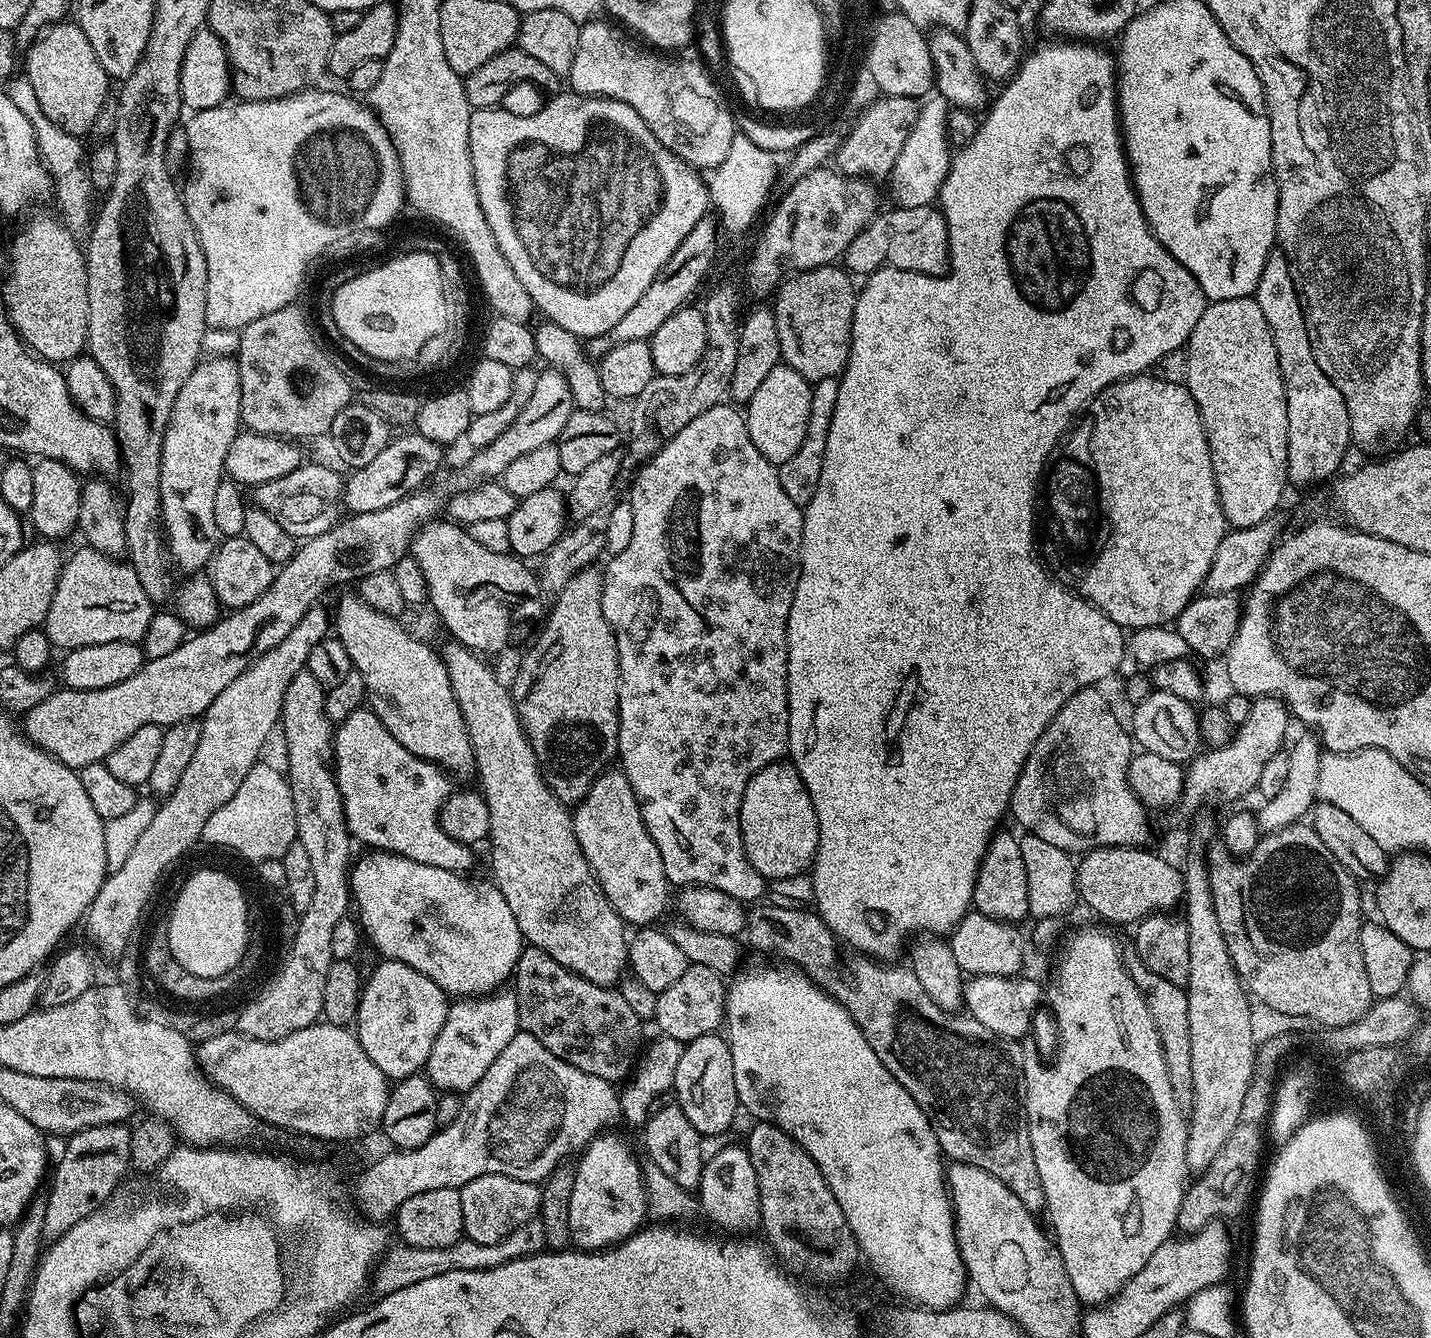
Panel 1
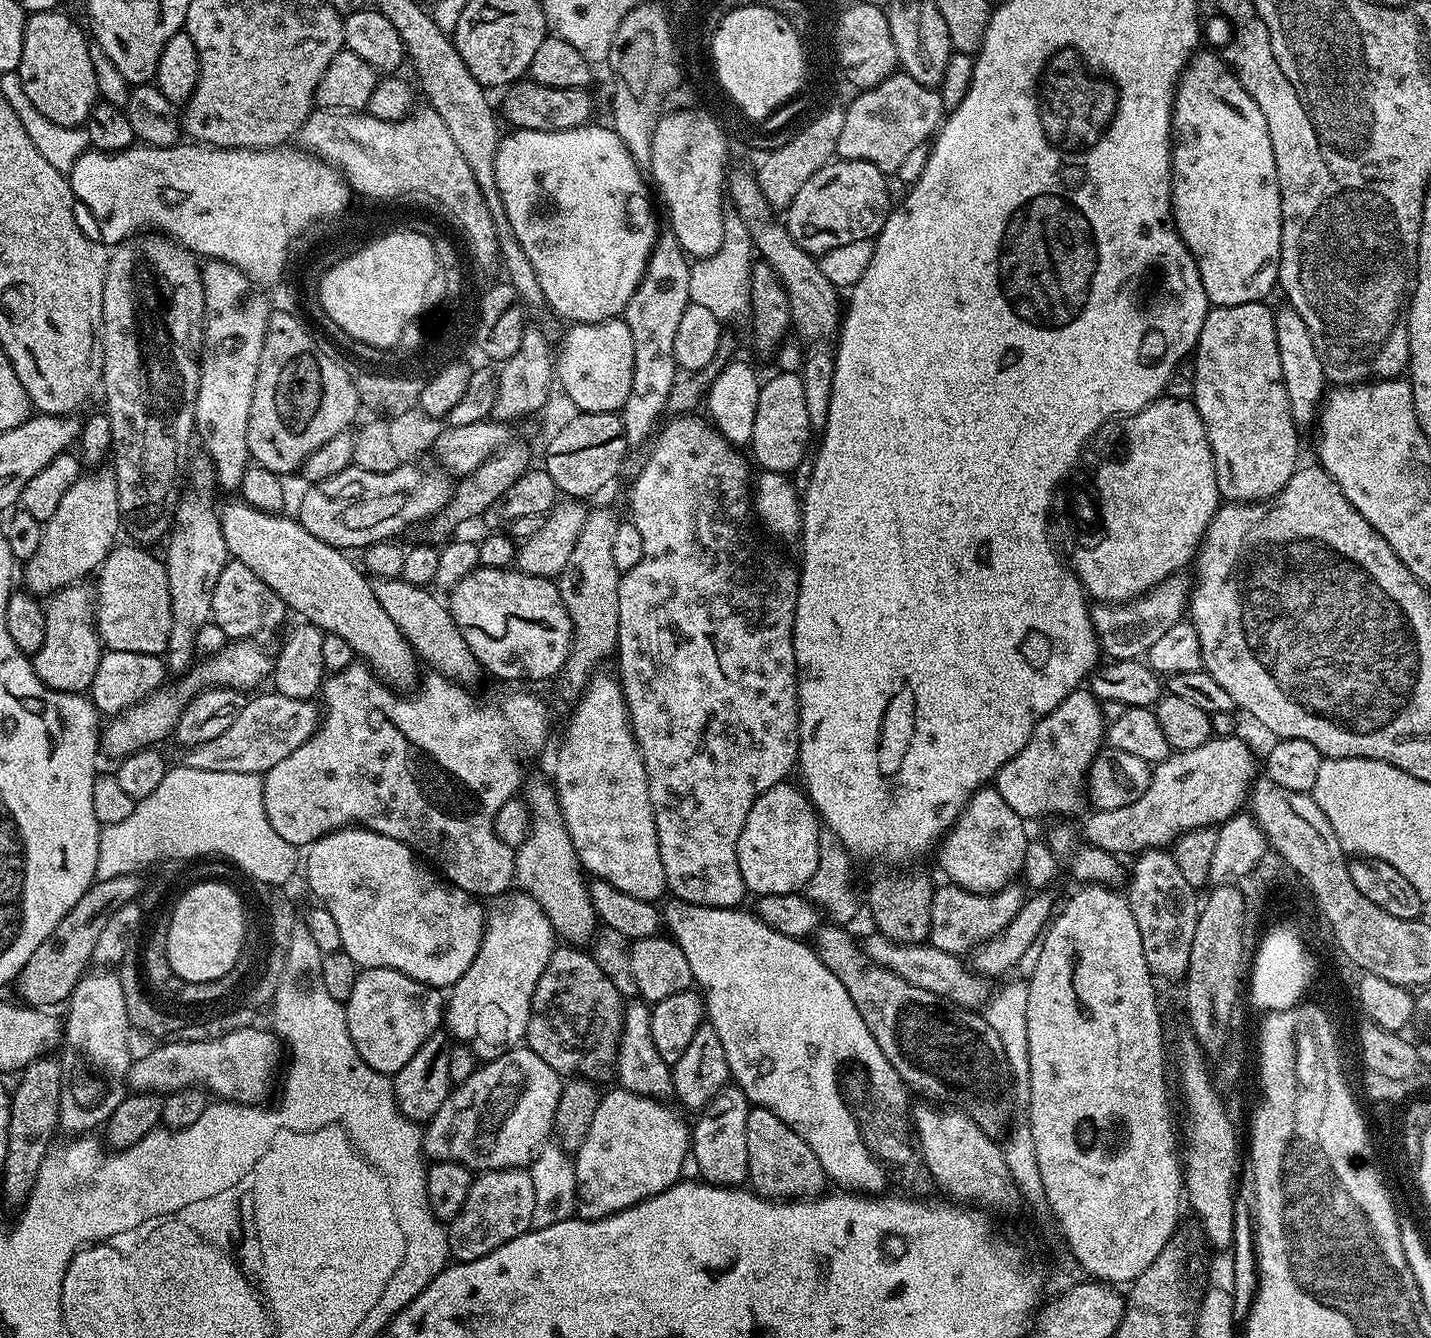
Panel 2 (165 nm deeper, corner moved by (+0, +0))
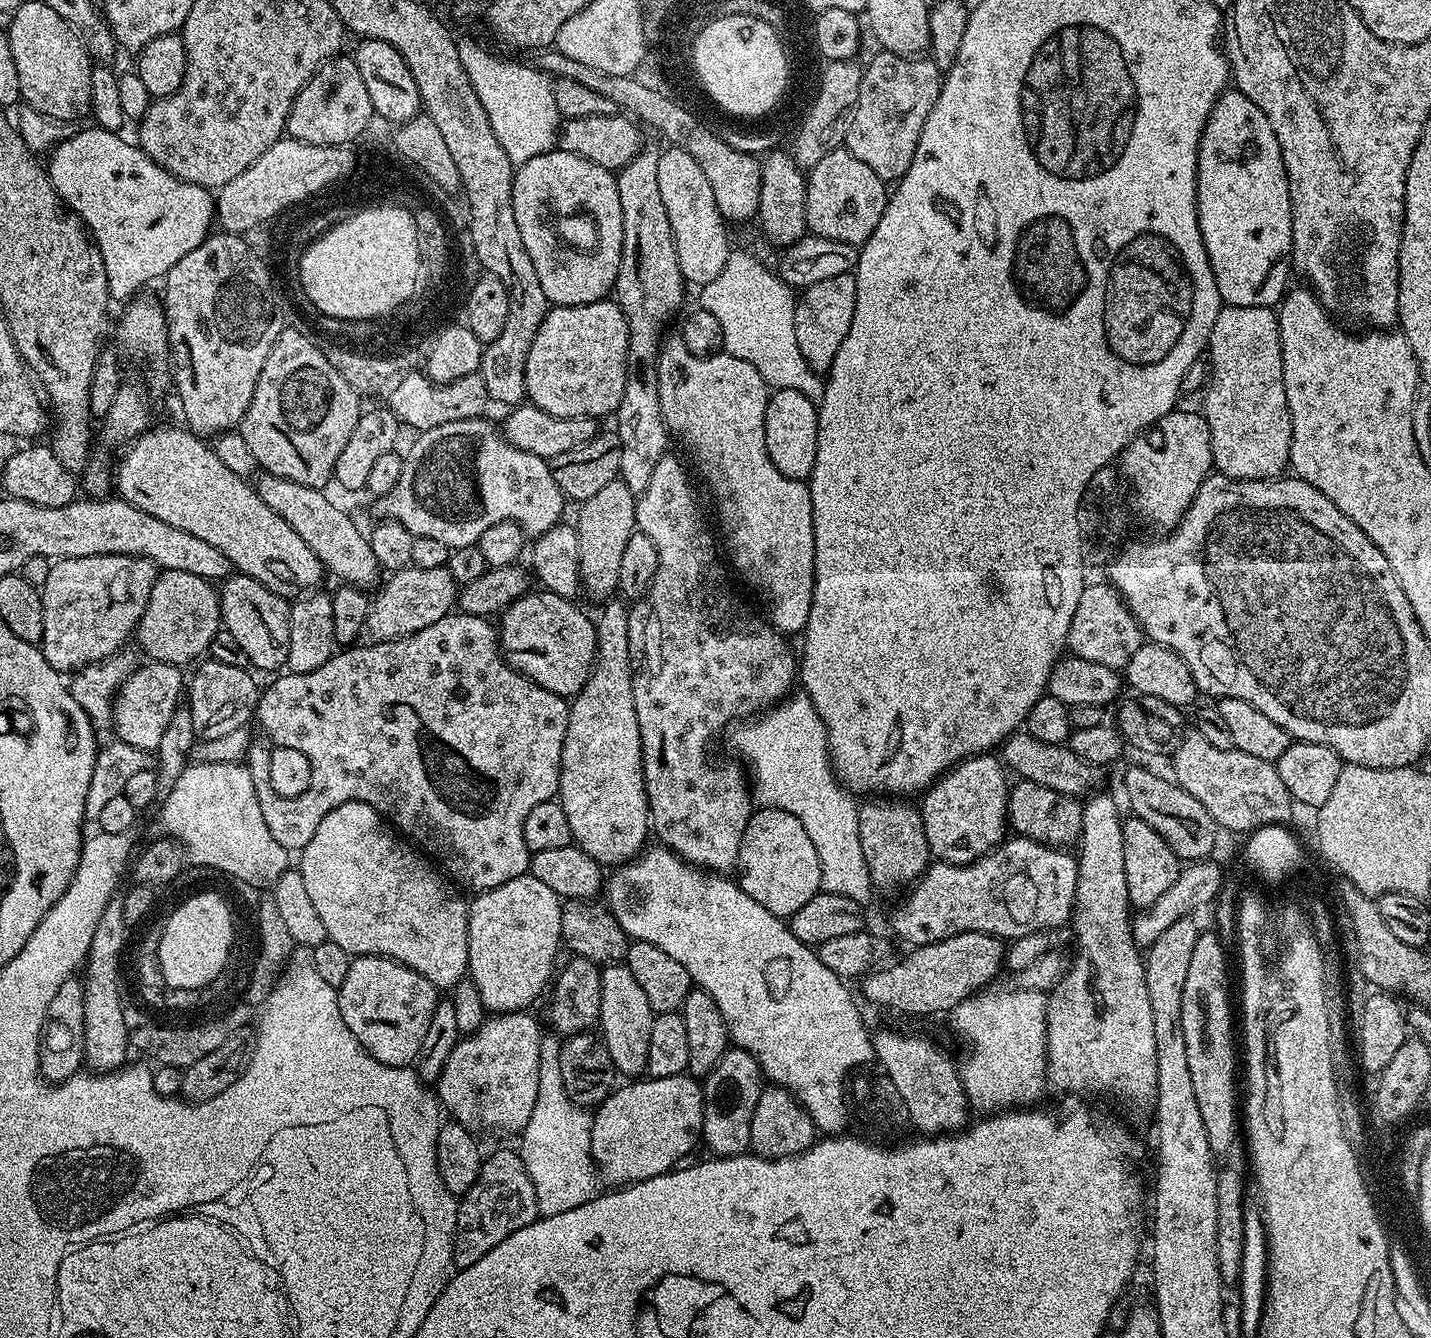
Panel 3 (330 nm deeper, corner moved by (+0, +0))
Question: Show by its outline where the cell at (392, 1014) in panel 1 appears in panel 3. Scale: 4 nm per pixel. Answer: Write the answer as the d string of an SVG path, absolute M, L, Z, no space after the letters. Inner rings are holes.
M388 956L355 957L350 971L346 974L346 982L342 982L338 990L338 1006L342 1010L346 1026L350 1026L350 1034L358 1038L360 1045L375 1060L395 1068L411 1065L419 1056L422 1042L426 1038L426 1030L430 1030L437 1003L438 989L426 977L410 970L405 964L399 964L397 960L391 960Z

